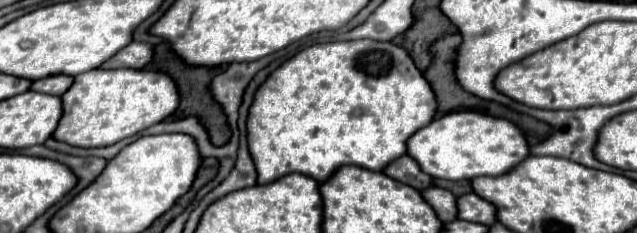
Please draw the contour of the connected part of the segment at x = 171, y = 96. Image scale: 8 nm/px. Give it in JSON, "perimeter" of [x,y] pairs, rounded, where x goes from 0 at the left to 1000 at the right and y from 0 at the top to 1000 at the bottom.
{"perimeter":[[[204,180],[157,283],[163,300],[141,300],[122,318],[110,386],[94,412],[97,515],[91,524],[82,592],[122,635],[173,627],[267,498],[283,429],[279,378],[264,318],[220,300],[235,266],[235,249],[239,249],[235,189]]]}

